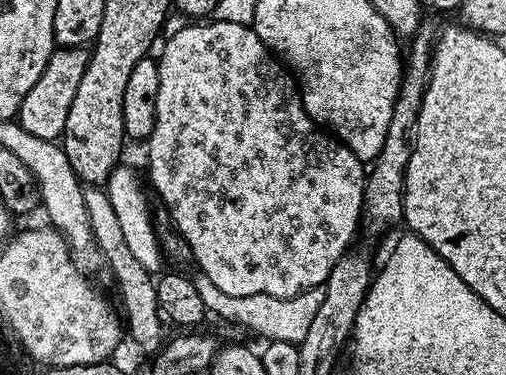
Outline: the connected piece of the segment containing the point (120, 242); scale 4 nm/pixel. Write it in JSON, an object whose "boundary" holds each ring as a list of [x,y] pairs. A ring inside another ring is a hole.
{"boundary":[[[90,211],[89,225],[93,229],[93,237],[97,241],[97,245],[103,254],[103,261],[106,270],[111,270],[111,275],[115,278],[115,283],[119,286],[119,295],[123,298],[122,314],[125,316],[125,331],[128,336],[135,338],[135,343],[143,351],[158,352],[159,348],[165,343],[165,334],[163,335],[164,320],[159,312],[159,302],[157,301],[157,293],[155,292],[155,279],[152,272],[145,269],[145,265],[141,265],[141,261],[137,261],[137,257],[133,257],[133,252],[129,249],[129,245],[125,245],[125,236],[121,234],[121,224],[117,222],[117,213],[111,211]]]}

